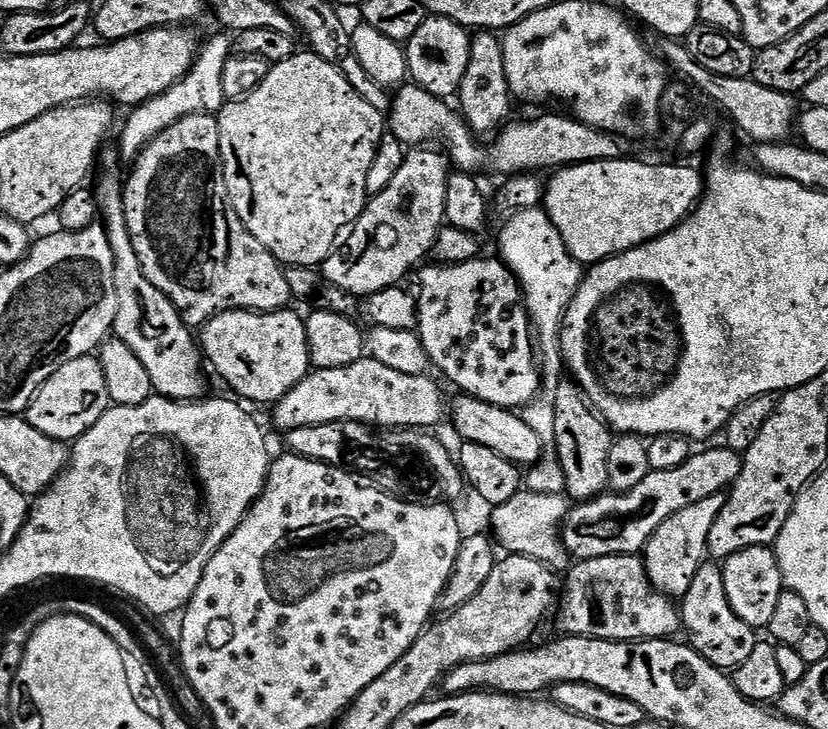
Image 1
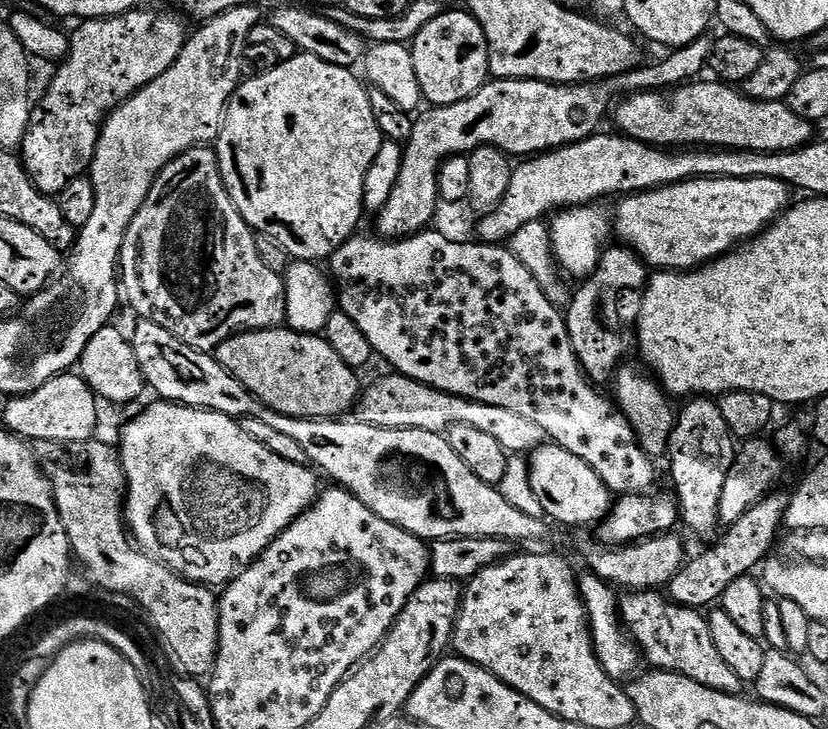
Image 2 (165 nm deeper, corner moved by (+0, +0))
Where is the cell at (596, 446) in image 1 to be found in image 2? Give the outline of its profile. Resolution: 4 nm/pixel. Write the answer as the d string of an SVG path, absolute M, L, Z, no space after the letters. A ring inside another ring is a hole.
M627 246L605 247L600 254L598 266L593 270L592 275L583 281L580 289L571 293L566 305L566 319L568 321L568 333L570 334L570 346L578 358L580 368L584 375L597 386L604 386L609 383L610 378L615 377L621 367L620 359L624 356L624 351L628 348L628 342L633 341L634 328L640 314L641 293L648 282L649 269L643 260Z

